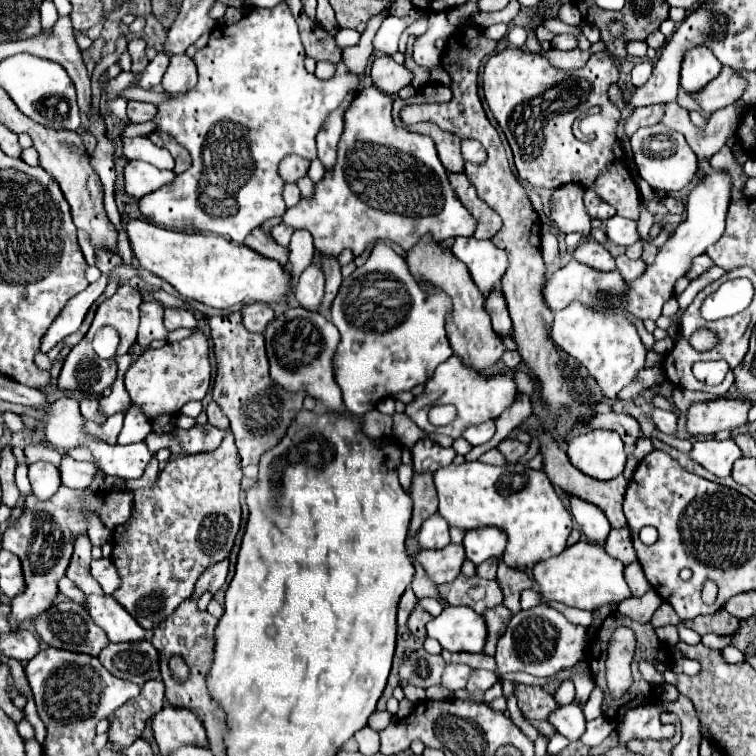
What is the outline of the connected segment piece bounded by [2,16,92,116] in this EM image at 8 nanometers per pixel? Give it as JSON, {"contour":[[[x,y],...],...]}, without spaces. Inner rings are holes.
{"contour":[[[60,16],[58,22],[54,24],[52,32],[40,32],[38,36],[30,38],[30,40],[14,40],[14,42],[2,42],[2,60],[6,56],[12,56],[12,54],[18,54],[18,52],[28,52],[28,54],[34,54],[34,56],[40,56],[40,58],[48,58],[48,60],[54,60],[58,64],[64,66],[64,70],[68,70],[68,76],[72,78],[74,86],[76,86],[76,92],[78,92],[78,106],[80,110],[90,116],[90,100],[92,100],[92,92],[90,92],[90,74],[86,72],[86,66],[84,66],[84,60],[82,60],[82,52],[80,48],[76,46],[76,40],[74,40],[74,30],[70,26],[70,16]]]}

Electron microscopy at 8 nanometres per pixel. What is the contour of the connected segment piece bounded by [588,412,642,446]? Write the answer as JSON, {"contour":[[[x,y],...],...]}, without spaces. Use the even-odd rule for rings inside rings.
{"contour":[[[608,412],[608,414],[596,414],[588,420],[590,428],[606,428],[606,430],[614,430],[620,434],[622,442],[626,446],[634,446],[634,442],[642,436],[638,422],[628,416],[628,414],[616,414],[616,412]]]}

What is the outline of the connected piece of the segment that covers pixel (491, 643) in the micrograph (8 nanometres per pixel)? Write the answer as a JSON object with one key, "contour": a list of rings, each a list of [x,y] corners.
{"contour":[[[496,606],[492,610],[486,610],[484,620],[486,620],[486,628],[488,628],[488,638],[486,638],[486,646],[484,646],[484,654],[494,656],[496,650],[496,642],[502,636],[502,632],[506,630],[508,622],[510,622],[512,614],[506,606]]]}

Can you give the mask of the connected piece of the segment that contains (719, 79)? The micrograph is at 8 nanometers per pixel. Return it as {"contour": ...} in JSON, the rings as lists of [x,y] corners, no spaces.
{"contour":[[[722,68],[722,72],[708,82],[702,90],[690,94],[694,98],[694,102],[700,106],[702,112],[712,114],[714,110],[720,110],[728,104],[734,104],[742,92],[744,92],[744,78],[740,78],[740,74],[732,68]]]}

